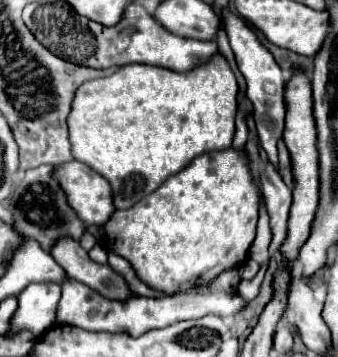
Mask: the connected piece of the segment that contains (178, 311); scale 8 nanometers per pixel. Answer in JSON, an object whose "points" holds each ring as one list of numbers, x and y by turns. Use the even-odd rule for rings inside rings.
{"points":[[67,281,61,285,63,297,57,307,57,321,75,325,89,331,109,331,119,333,125,331,131,337,137,337,149,329,159,329,173,325,177,321,185,319,199,319,209,313,219,317,229,317,239,313,247,303,237,293,177,293,167,297,129,297,129,301,109,301,107,297,101,297,101,293,93,293,87,285,81,285,77,281]]}

